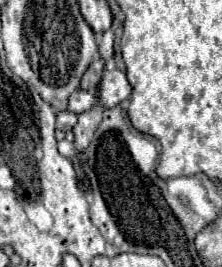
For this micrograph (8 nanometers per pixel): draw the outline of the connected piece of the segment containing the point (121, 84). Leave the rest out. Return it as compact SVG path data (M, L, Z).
M121 70L105 72L101 92L99 92L101 106L105 106L105 108L117 106L117 104L125 102L129 96L131 96L131 84L127 80L127 74Z

